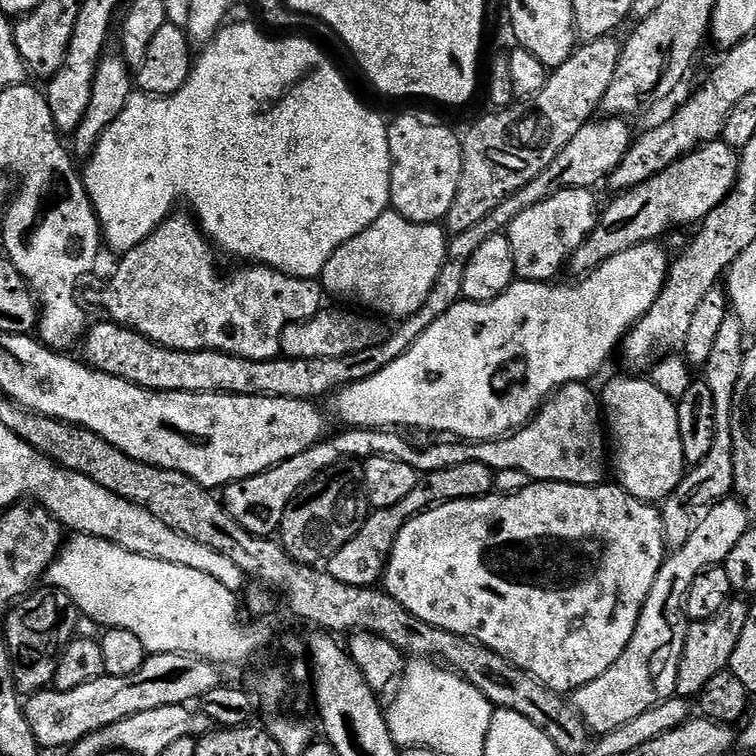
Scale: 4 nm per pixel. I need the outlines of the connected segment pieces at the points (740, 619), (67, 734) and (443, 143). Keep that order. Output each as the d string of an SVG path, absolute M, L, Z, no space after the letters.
M733 598L729 600L728 605L721 612L714 614L714 618L689 623L688 633L684 639L682 658L678 662L678 678L676 679L677 696L685 698L699 697L700 692L706 686L706 682L710 682L710 678L729 671L728 663L734 654L734 646L738 646L738 637L742 635L742 630L746 626L746 614L749 609L749 605L747 603L743 604L740 600L743 599Z
M157 652L149 655L142 670L134 670L134 674L105 674L94 678L94 682L82 682L82 686L74 686L74 690L58 690L49 686L41 692L31 693L23 701L26 722L30 722L30 730L34 730L34 738L40 743L41 749L68 750L86 734L114 726L114 722L142 714L142 710L158 710L158 706L191 705L192 700L203 701L210 690L220 687L220 672L221 665L213 664L200 656Z
M400 116L388 124L388 141L392 159L391 207L415 224L440 224L448 215L462 178L461 137L455 136L444 124L423 120L420 116Z

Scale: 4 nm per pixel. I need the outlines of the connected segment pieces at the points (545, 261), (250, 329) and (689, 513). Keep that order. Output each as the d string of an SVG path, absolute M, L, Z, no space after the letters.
M567 188L547 196L542 202L522 210L506 233L510 250L514 250L516 275L521 280L552 282L564 268L564 263L587 245L598 223L597 193L591 188Z
M173 214L163 220L134 250L119 257L120 265L112 272L100 304L109 321L124 328L134 328L147 340L173 348L179 352L201 352L209 348L215 352L234 354L251 360L274 360L281 355L280 339L286 326L314 318L326 304L326 293L319 279L307 280L287 276L262 264L240 266L237 272L223 276L216 265L217 249L200 231L191 215Z
M729 318L718 330L718 342L714 342L714 350L706 365L706 379L710 386L710 394L714 394L716 407L716 437L714 446L710 446L710 454L702 458L702 462L691 465L680 479L680 485L668 495L660 508L660 517L664 527L664 542L669 549L675 550L686 546L686 538L694 534L694 530L706 519L706 514L720 500L733 495L736 479L734 478L734 438L732 437L732 407L734 406L734 390L738 386L738 378L742 374L742 362L746 351L744 344L745 325L735 318Z

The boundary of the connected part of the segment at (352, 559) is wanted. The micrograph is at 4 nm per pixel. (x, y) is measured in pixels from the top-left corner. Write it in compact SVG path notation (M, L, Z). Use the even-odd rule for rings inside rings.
M466 462L463 466L425 472L414 486L414 490L410 490L410 494L402 498L402 502L369 511L362 530L358 530L358 534L354 534L354 538L350 538L350 542L346 542L342 550L338 550L338 554L327 560L326 570L334 578L338 578L338 582L346 582L346 586L371 588L379 585L384 579L388 559L394 550L394 542L408 520L437 504L449 504L451 500L477 500L479 496L489 495L493 488L494 469L482 466L482 462Z

